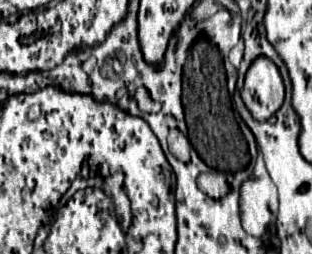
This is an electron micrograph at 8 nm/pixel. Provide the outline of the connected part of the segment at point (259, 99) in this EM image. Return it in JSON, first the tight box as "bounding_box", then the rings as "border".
{"bounding_box":[241,55,285,121],"border":[[[259,55],[249,65],[241,97],[245,107],[251,111],[251,115],[257,121],[269,119],[281,107],[285,97],[285,87],[279,69],[271,59]]]}

